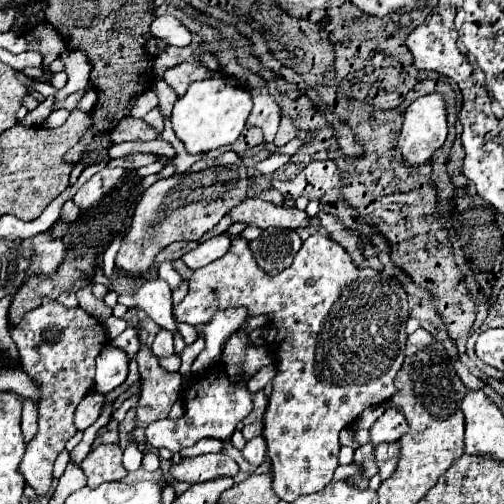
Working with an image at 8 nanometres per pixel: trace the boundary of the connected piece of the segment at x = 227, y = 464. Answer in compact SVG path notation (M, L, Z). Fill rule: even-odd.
M206 453L198 457L184 457L180 463L172 463L170 475L176 481L202 483L224 475L236 475L238 465L224 453Z

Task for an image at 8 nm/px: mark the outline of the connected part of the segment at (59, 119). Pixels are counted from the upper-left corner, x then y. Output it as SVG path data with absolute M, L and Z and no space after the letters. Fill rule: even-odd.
M68 109L52 111L52 113L48 115L48 119L46 119L46 127L58 127L58 125L62 125L62 123L68 119L68 115L70 115Z

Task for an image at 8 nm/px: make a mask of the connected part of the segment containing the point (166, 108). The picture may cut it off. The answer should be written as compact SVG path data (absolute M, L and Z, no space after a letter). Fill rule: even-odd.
M156 81L154 85L152 85L152 91L158 95L158 109L162 111L162 115L164 117L170 117L170 113L172 113L172 107L174 107L174 103L176 103L176 93L164 83L164 81Z

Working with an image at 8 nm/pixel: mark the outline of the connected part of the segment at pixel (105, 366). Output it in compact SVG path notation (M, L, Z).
M106 345L96 357L94 391L106 395L120 383L124 383L126 375L128 375L128 357L124 355L124 351Z

